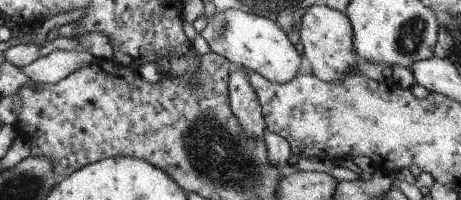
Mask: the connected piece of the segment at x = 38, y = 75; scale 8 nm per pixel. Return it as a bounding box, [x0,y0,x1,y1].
[19,50,93,85]

